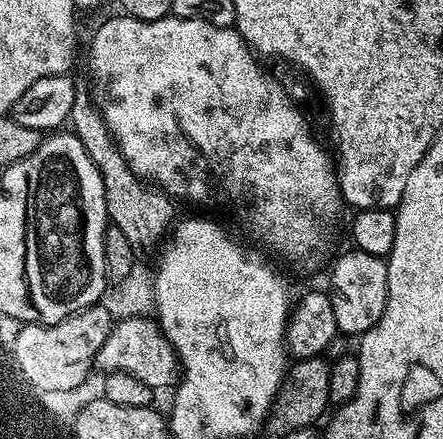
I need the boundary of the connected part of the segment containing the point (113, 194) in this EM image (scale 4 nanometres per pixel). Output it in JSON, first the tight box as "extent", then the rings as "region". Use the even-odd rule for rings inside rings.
{"extent":[69,87,176,253],"region":[[[76,87],[69,128],[79,139],[81,146],[85,146],[85,154],[89,154],[93,166],[97,166],[101,174],[101,186],[105,186],[108,221],[122,230],[125,238],[129,238],[131,245],[140,253],[153,251],[163,239],[168,239],[176,223],[176,201],[158,188],[140,180],[137,174],[133,174],[129,162],[125,162],[121,150],[115,145],[105,118],[100,114],[99,107],[86,87]]]}

